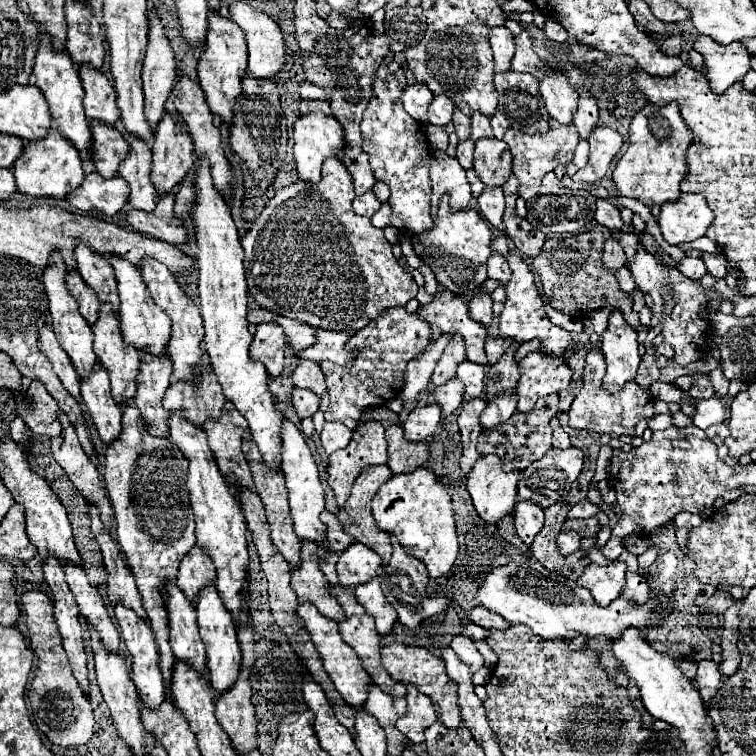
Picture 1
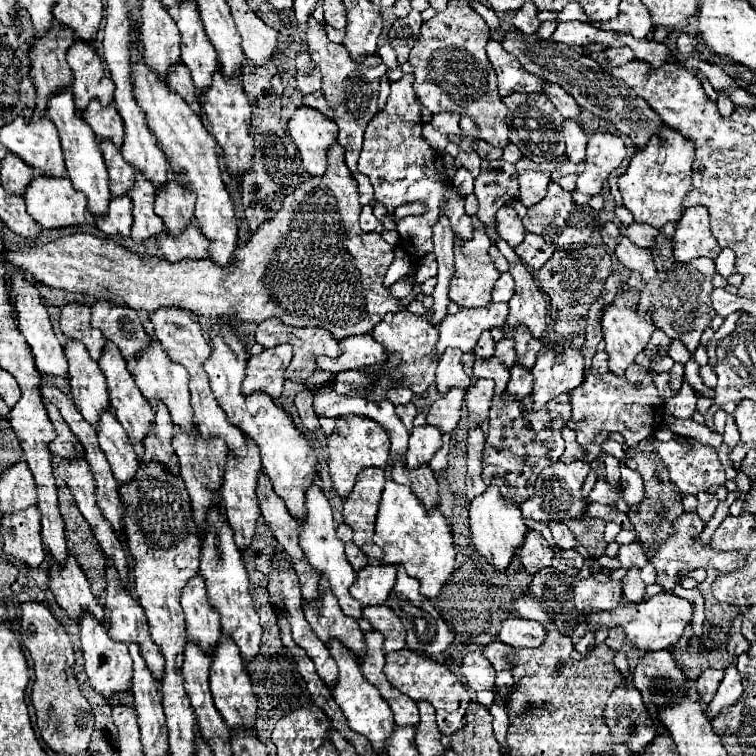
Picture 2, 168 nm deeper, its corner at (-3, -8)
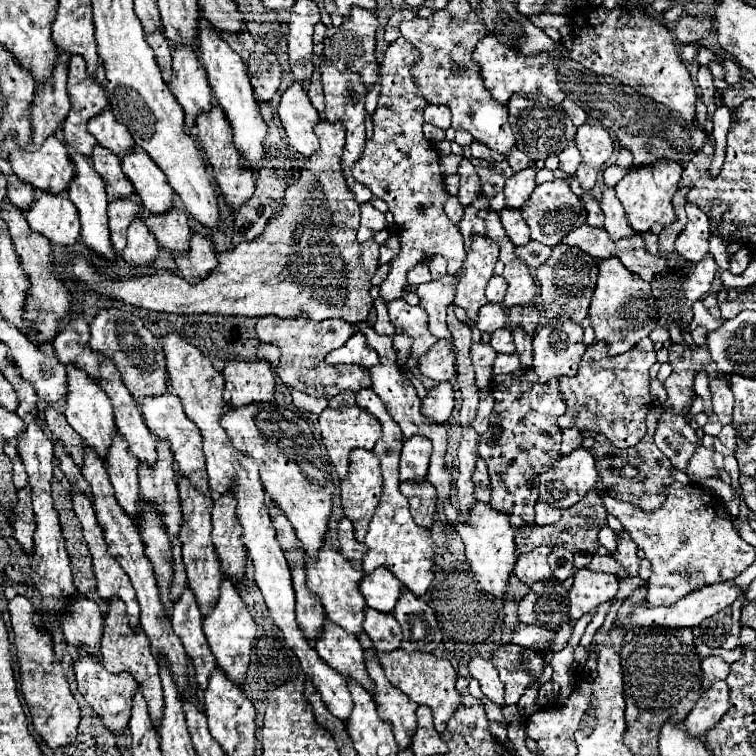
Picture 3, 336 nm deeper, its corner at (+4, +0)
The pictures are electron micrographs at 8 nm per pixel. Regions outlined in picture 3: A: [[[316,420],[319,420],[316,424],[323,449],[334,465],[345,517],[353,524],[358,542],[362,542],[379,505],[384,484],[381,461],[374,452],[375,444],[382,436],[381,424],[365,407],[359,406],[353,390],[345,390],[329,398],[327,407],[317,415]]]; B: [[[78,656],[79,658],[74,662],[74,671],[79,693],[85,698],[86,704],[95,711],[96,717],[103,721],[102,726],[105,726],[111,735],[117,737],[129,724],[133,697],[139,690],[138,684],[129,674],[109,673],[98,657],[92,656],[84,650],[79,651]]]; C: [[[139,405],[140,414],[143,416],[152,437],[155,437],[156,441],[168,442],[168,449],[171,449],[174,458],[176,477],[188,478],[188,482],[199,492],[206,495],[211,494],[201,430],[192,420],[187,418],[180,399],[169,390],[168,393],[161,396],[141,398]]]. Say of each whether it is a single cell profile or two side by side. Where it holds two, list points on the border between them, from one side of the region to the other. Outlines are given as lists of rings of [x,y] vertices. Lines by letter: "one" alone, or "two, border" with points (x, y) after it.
A: two, border (373, 450), (355, 447), (348, 454), (346, 473), (338, 480)
B: one
C: one

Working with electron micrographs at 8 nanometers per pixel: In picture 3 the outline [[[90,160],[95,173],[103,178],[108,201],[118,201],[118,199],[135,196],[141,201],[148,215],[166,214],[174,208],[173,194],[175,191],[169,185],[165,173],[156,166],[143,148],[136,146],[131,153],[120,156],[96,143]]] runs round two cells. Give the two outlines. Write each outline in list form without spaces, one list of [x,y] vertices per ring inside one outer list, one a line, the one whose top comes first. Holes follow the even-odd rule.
[[[96,143],[90,156],[95,173],[103,178],[108,201],[134,196],[134,187],[123,173],[121,159],[120,155],[111,153],[99,143]]]
[[[136,146],[134,151],[121,157],[123,173],[134,187],[134,196],[141,201],[147,214],[166,214],[172,210],[175,191],[147,151]]]

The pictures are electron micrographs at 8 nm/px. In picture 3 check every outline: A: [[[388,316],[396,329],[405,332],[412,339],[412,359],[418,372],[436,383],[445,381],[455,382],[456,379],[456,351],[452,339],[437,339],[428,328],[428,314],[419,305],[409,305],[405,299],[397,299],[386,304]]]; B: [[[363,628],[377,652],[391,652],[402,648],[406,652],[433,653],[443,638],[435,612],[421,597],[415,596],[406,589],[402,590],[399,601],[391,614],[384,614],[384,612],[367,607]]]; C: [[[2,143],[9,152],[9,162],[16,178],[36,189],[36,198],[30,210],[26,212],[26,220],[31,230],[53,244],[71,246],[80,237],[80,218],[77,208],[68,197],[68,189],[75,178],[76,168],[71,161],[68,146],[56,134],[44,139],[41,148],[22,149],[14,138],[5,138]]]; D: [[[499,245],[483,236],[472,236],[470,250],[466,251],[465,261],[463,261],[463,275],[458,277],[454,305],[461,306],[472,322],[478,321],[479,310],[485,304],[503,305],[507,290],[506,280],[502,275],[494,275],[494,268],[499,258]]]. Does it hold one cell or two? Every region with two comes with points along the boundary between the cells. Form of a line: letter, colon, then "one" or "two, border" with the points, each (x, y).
A: two, border (437, 339), (426, 352), (422, 353), (415, 360)
B: two, border (392, 612), (402, 631), (401, 647)
C: two, border (36, 191), (41, 190), (53, 194), (66, 192)
D: two, border (493, 274), (485, 287), (485, 297), (488, 302)

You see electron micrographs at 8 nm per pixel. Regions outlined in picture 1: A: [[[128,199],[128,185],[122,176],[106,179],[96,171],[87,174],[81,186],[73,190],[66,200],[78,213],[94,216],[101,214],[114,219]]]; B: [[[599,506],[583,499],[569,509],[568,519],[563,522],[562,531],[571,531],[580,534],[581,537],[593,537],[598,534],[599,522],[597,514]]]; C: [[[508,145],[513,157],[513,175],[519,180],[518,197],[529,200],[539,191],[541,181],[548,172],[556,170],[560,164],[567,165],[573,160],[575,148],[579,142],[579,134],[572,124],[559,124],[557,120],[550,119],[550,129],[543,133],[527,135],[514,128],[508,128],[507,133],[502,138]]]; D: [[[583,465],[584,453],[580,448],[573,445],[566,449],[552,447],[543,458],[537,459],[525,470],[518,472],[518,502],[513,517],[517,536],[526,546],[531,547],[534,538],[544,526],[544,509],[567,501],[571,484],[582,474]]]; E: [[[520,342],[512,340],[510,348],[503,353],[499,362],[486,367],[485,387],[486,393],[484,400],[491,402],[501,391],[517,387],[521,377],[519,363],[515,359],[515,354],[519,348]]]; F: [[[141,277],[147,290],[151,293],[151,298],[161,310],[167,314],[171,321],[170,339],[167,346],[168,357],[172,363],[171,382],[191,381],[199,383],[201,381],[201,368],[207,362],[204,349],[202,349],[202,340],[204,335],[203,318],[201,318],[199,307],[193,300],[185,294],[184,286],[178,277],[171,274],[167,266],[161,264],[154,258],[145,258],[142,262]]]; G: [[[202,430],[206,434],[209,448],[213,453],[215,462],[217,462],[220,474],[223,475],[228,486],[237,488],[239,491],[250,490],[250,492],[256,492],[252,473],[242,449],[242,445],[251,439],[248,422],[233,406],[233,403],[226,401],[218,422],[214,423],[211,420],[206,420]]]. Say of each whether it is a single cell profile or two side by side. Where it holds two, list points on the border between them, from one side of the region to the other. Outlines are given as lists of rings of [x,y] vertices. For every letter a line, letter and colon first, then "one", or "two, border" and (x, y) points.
A: one
B: two, border (595, 516), (581, 517), (568, 517)
C: one
D: two, border (518, 501), (533, 501), (544, 508)
E: one
F: one
G: one

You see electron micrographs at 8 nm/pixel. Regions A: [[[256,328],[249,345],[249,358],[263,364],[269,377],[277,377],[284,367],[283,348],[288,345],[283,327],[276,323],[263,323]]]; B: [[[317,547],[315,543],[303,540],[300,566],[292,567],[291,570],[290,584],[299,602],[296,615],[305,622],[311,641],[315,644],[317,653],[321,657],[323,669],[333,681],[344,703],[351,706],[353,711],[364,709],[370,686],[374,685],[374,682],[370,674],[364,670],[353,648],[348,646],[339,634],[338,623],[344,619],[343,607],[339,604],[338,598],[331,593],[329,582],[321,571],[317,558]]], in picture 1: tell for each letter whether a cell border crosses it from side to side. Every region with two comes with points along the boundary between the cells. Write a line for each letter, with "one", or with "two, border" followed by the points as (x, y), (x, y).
A: one
B: two, border (299, 604), (309, 601), (327, 618), (338, 622)

